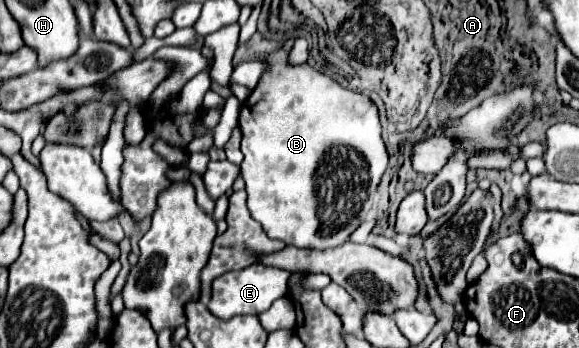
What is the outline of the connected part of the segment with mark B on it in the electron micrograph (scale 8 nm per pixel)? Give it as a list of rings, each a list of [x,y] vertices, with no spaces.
[[[288,38],[274,52],[270,52],[264,58],[268,68],[260,76],[256,88],[252,90],[252,94],[246,98],[246,102],[240,108],[242,154],[244,154],[244,160],[240,164],[242,166],[242,178],[246,182],[246,192],[248,192],[248,210],[250,210],[252,218],[262,224],[264,232],[270,238],[278,238],[278,240],[282,240],[282,242],[286,242],[290,246],[296,246],[296,248],[328,250],[328,248],[344,244],[348,240],[348,236],[360,226],[362,218],[368,214],[368,210],[372,206],[372,200],[374,200],[376,186],[378,186],[378,182],[380,182],[380,178],[382,178],[382,174],[384,174],[384,170],[388,166],[388,152],[386,152],[386,144],[384,144],[384,140],[380,136],[380,120],[378,120],[376,104],[368,96],[340,86],[336,80],[332,80],[330,76],[314,70],[310,64],[296,64],[296,66],[288,64],[288,52],[290,52],[292,46],[294,46],[294,38]]]

